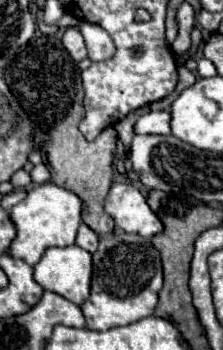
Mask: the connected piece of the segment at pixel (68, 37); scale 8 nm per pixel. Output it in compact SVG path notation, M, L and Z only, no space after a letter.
M69 27L69 29L65 31L65 35L63 35L61 43L63 43L63 47L67 49L67 53L73 57L73 61L75 61L75 63L79 63L81 59L85 59L85 57L87 57L85 41L83 41L83 37L81 37L81 33L79 33L79 29L77 29L77 27Z

